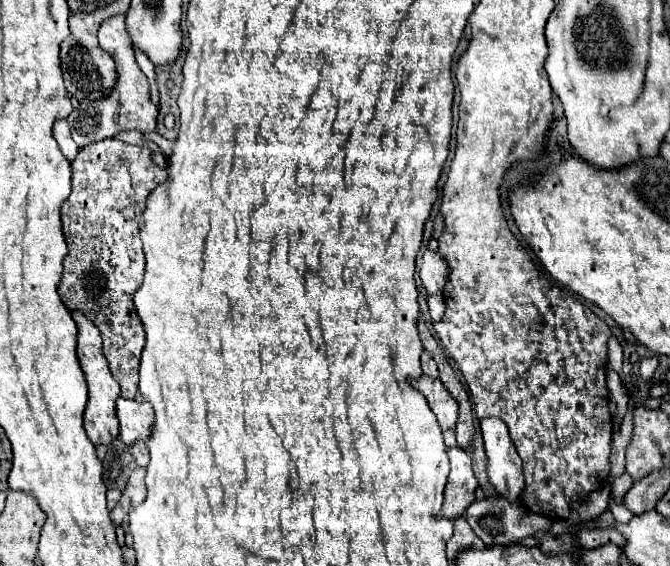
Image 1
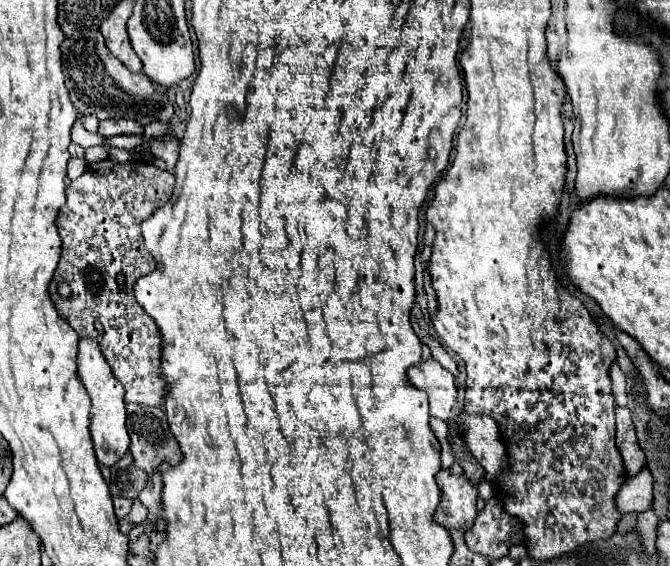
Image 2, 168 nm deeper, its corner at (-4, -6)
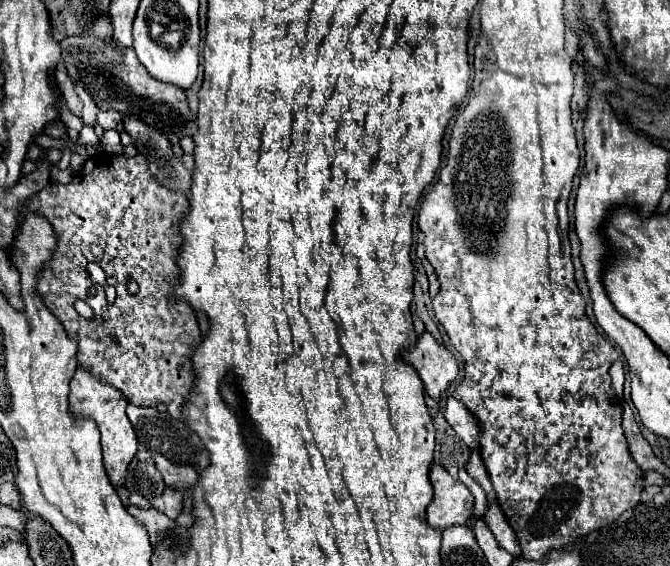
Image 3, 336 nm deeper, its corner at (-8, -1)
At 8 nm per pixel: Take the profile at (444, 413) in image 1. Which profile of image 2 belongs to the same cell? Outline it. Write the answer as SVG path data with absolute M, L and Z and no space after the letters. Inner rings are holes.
M429 359L407 369L407 377L413 387L429 395L431 417L439 417L443 421L453 419L453 407L457 403L457 385L455 377L449 371L445 371L435 359Z

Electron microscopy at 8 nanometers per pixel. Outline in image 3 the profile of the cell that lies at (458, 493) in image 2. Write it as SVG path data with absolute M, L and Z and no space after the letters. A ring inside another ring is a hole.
M439 464L431 466L429 480L433 484L433 500L427 506L427 522L437 530L465 524L473 516L473 496L467 486Z

